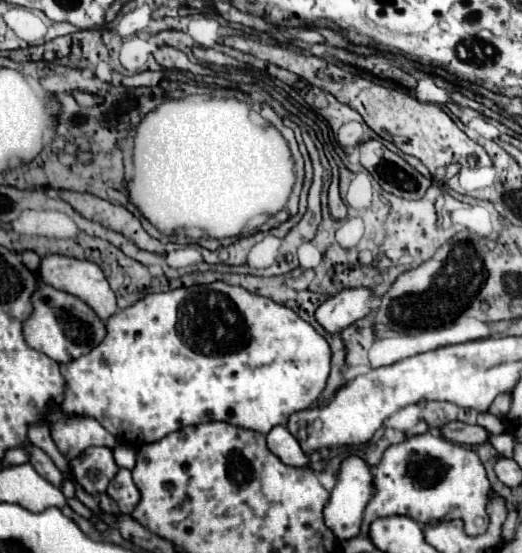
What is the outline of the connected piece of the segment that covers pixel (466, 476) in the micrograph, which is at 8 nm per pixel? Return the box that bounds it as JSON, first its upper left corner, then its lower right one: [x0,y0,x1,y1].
[363,430,493,536]

